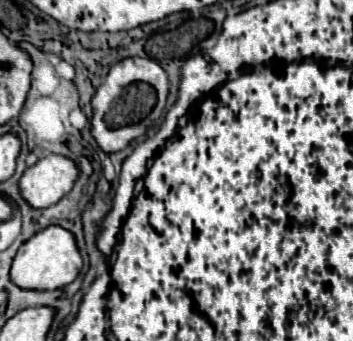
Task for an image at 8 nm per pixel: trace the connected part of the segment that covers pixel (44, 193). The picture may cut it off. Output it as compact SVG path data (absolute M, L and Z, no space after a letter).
M46 154L20 178L20 192L34 208L48 208L66 196L80 170L74 160L60 154Z

